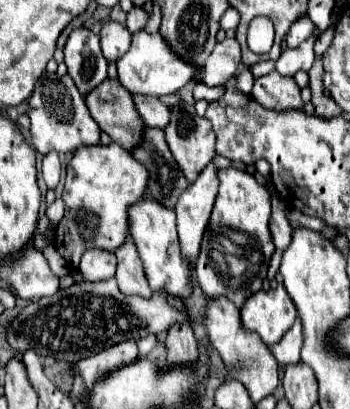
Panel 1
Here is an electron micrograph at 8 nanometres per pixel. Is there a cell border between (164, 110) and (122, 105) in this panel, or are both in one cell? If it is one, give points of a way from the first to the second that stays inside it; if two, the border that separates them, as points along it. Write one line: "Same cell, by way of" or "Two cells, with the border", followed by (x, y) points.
Two cells, with the border (133, 96), (134, 105), (136, 106), (138, 115), (141, 117), (141, 120), (143, 121), (145, 128)

